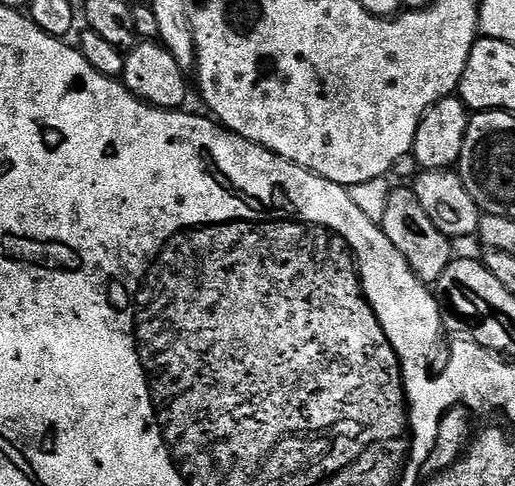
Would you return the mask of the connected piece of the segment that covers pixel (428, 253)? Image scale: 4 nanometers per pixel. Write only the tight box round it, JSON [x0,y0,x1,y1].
[379,188,455,283]

